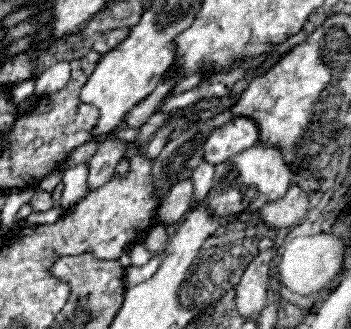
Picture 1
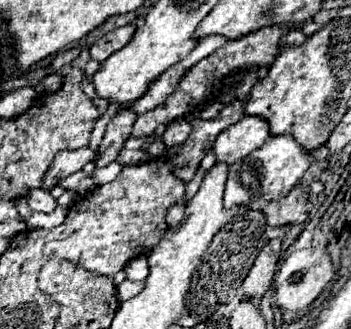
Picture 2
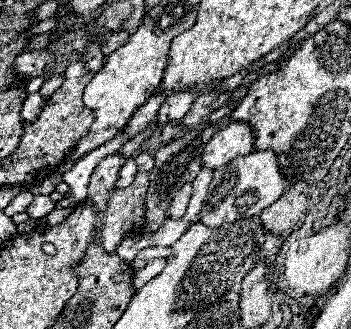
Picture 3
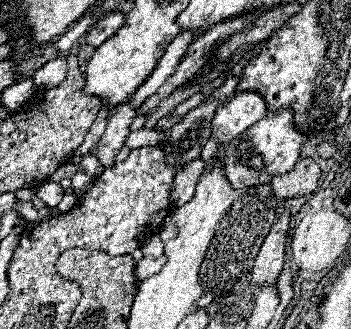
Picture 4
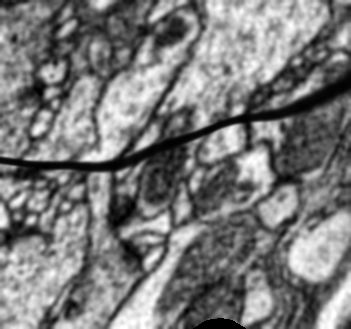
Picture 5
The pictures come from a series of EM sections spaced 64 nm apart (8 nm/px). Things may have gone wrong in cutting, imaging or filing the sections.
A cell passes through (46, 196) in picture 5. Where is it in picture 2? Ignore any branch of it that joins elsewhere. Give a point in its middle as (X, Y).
(40, 200)

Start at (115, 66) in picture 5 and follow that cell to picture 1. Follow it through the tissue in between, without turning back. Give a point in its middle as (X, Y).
(111, 40)

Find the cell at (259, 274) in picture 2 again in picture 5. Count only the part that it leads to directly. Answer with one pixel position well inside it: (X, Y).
(259, 302)

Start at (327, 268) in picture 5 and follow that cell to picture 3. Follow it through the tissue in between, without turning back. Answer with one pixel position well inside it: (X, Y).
(313, 264)

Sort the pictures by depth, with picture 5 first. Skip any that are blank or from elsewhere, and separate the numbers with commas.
5, 3, 1, 4, 2

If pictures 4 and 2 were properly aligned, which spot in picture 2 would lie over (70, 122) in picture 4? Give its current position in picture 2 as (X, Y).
(70, 134)

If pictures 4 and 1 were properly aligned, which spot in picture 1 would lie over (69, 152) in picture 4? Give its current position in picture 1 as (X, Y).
(61, 157)

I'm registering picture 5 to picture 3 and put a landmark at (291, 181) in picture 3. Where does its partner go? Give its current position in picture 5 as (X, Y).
(288, 171)

